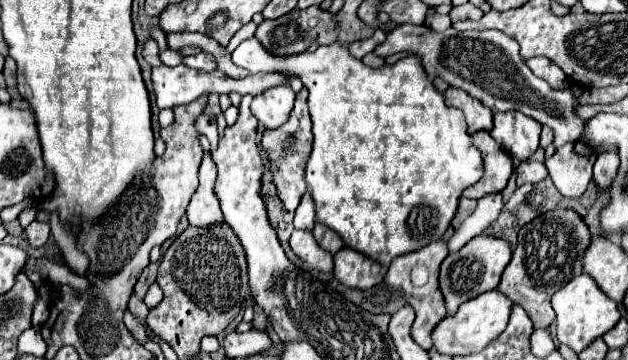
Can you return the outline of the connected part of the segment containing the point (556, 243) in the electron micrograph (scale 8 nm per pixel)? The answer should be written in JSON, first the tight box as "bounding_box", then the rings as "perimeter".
{"bounding_box":[498,208,590,328],"perimeter":[[[556,208],[546,212],[532,222],[528,222],[518,232],[518,244],[512,252],[512,260],[506,266],[498,290],[508,296],[512,302],[520,302],[520,306],[528,312],[534,322],[534,328],[550,326],[554,320],[554,310],[550,298],[556,290],[568,284],[574,276],[582,274],[582,258],[586,248],[590,246],[590,230],[584,218],[572,208]]]}

